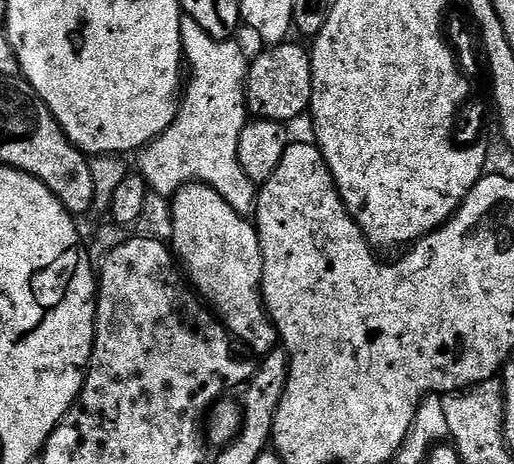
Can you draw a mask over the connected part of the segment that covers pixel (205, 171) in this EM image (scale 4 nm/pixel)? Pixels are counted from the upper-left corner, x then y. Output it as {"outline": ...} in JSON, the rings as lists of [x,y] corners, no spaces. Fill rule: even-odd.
{"outline":[[[181,17],[181,40],[183,41],[183,56],[186,65],[191,65],[191,83],[186,83],[181,94],[174,118],[167,122],[163,134],[158,134],[138,155],[138,173],[147,181],[148,191],[152,195],[167,194],[173,196],[188,182],[203,182],[213,188],[233,208],[233,212],[244,216],[250,215],[255,209],[257,184],[245,176],[237,160],[237,140],[241,136],[244,126],[249,121],[249,104],[245,95],[245,83],[249,69],[249,61],[238,46],[238,41],[228,40],[218,42],[213,36],[206,34],[197,24],[197,20]]]}

